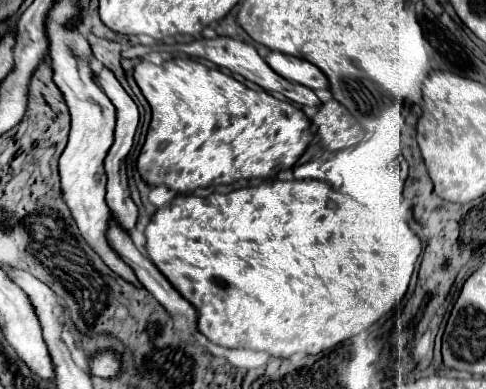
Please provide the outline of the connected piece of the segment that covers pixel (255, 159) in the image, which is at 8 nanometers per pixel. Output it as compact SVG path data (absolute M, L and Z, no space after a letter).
M169 59L161 65L141 61L135 67L135 81L153 113L145 145L137 159L137 169L149 185L163 183L177 193L185 193L239 179L271 179L279 171L293 167L311 141L309 119L299 107L279 101L267 91L251 89L221 69L205 67L195 59Z

